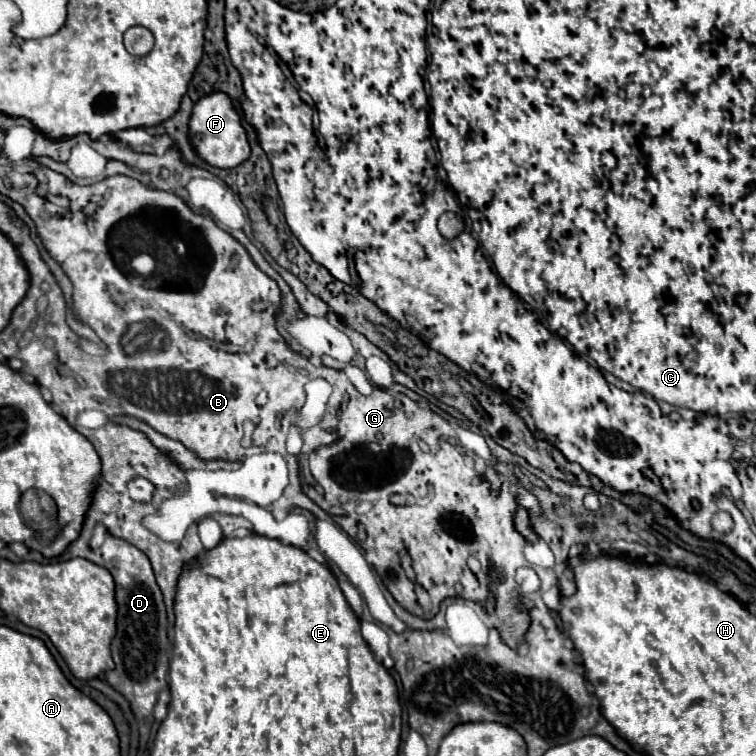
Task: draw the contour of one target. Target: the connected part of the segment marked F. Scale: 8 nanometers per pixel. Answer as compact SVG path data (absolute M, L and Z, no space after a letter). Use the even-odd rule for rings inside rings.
M223 91L205 95L203 99L199 99L199 103L195 103L189 131L191 131L191 139L195 143L199 157L215 167L231 169L231 167L237 167L239 163L243 163L251 155L247 131L241 125L241 117L239 117L237 109L233 107L231 97Z

